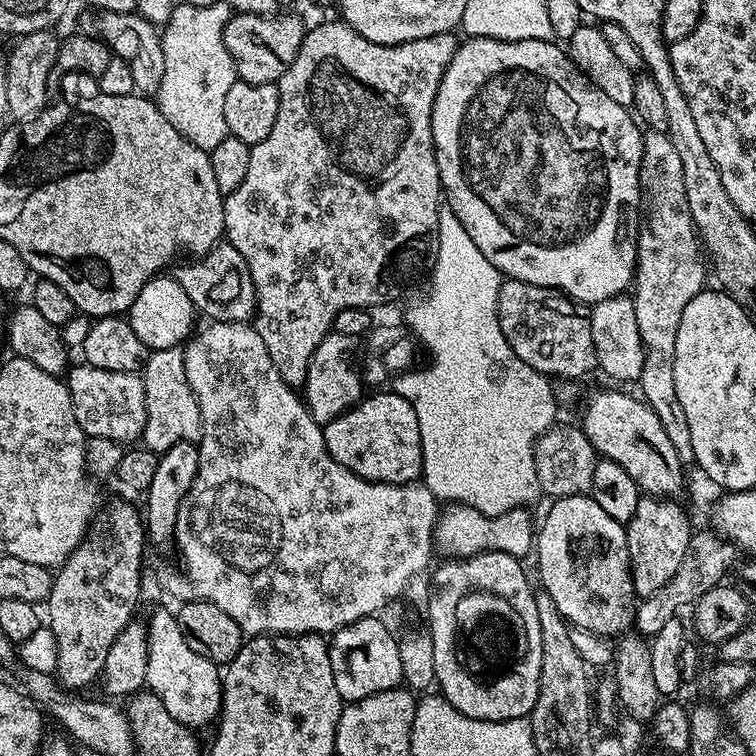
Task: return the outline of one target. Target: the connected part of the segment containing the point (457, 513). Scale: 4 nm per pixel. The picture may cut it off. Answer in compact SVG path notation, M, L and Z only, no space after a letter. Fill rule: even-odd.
M449 503L436 519L434 548L444 558L469 558L479 552L505 552L517 558L531 553L534 548L534 524L527 507L515 508L506 514L498 514L487 521L488 528L480 528L482 517L479 512L464 504Z

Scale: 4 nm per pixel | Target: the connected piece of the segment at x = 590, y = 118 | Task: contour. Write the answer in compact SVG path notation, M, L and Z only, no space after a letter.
M474 36L465 39L465 41L465 44L463 41L457 47L454 58L450 58L450 66L446 66L446 74L438 86L438 94L434 98L434 106L432 107L432 137L436 147L436 161L440 171L442 196L446 201L447 207L451 208L452 213L458 218L458 222L462 222L462 226L466 226L466 234L470 234L470 238L474 241L474 246L478 246L478 250L482 250L483 256L486 257L486 262L490 262L497 268L501 277L517 280L518 282L530 282L530 286L555 288L557 292L563 292L565 296L569 296L570 299L585 306L591 306L603 300L619 297L621 294L627 293L636 275L636 232L632 230L630 232L620 232L620 227L623 226L624 219L631 212L635 213L640 206L640 163L644 153L644 136L642 135L641 125L637 123L629 109L618 106L618 102L613 102L606 94L602 94L602 90L598 90L598 86L591 84L584 73L577 68L575 62L572 61L572 57L568 55L567 51L559 43L552 40L495 40L489 36Z

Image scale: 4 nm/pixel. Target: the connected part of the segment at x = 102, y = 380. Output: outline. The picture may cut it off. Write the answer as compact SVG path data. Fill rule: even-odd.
M80 362L77 368L67 369L66 383L74 406L74 418L78 418L78 426L85 437L110 438L125 446L143 437L146 430L146 390L140 372L102 370L93 364Z

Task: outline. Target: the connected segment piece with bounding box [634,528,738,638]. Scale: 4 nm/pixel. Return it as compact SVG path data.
M715 529L693 531L690 542L687 543L686 555L682 558L677 573L660 590L645 597L637 605L634 621L637 633L644 638L656 636L658 630L662 630L668 621L679 615L678 609L684 606L691 607L697 598L721 583L727 577L725 574L732 564L734 563L734 566L737 563L736 556L738 557L736 545L721 536Z

